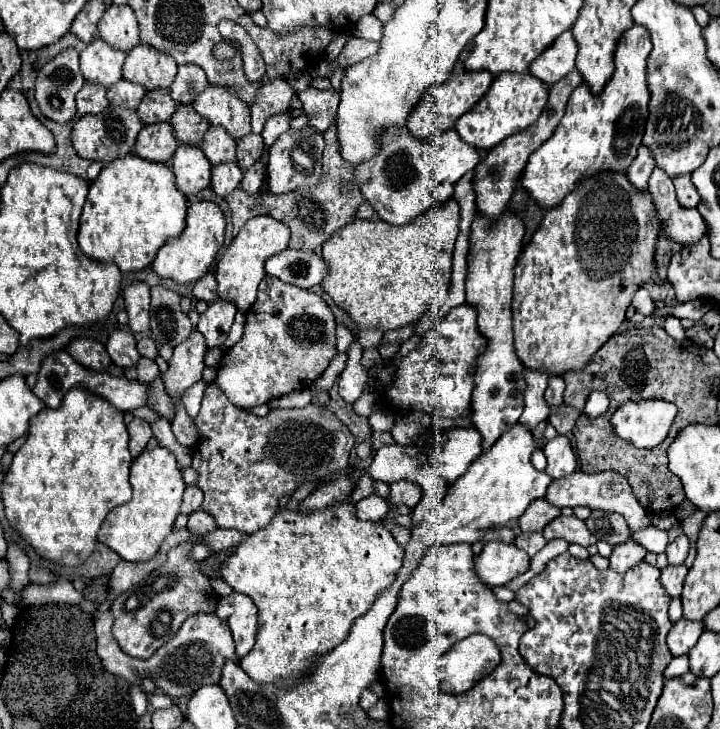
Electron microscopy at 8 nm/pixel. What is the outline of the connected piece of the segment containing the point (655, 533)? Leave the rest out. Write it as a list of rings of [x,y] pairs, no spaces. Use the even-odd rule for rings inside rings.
[[[648,525],[646,529],[632,533],[632,538],[638,545],[646,547],[646,551],[652,551],[652,553],[664,553],[664,549],[668,545],[668,533],[654,525]]]

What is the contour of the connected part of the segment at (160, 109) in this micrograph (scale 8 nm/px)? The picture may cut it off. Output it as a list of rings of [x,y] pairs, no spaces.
[[[160,89],[160,91],[150,91],[144,95],[140,107],[136,109],[140,121],[144,125],[148,123],[162,123],[162,121],[170,121],[170,117],[176,111],[176,103],[170,97],[168,91]]]

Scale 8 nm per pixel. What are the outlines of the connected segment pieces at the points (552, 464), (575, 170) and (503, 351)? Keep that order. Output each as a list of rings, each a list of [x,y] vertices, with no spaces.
[[[558,435],[552,441],[548,441],[546,447],[544,447],[544,455],[546,455],[546,461],[548,461],[544,471],[552,479],[562,479],[562,477],[576,471],[576,455],[572,451],[568,437]]]
[[[634,25],[632,29],[628,29],[616,47],[616,71],[610,77],[610,81],[606,83],[602,95],[594,97],[590,93],[590,89],[584,85],[578,85],[568,103],[566,103],[566,113],[562,117],[562,121],[558,123],[556,131],[552,133],[552,137],[548,141],[544,141],[532,155],[530,161],[522,173],[520,185],[522,189],[542,207],[542,209],[554,209],[556,205],[562,203],[562,199],[574,191],[574,187],[588,179],[598,175],[598,171],[628,171],[630,163],[634,161],[642,135],[644,135],[644,125],[646,125],[646,117],[648,117],[648,99],[650,93],[646,89],[646,59],[650,53],[650,35],[644,27]]]
[[[506,211],[492,227],[488,227],[488,219],[480,213],[472,223],[470,251],[466,255],[468,261],[468,277],[466,277],[466,303],[474,305],[478,311],[478,329],[486,335],[486,351],[478,357],[476,367],[476,387],[472,395],[472,423],[476,431],[482,435],[482,449],[488,451],[498,435],[506,427],[518,423],[524,411],[524,365],[516,357],[514,337],[512,337],[512,281],[514,281],[514,265],[516,257],[522,249],[524,223],[510,211]]]

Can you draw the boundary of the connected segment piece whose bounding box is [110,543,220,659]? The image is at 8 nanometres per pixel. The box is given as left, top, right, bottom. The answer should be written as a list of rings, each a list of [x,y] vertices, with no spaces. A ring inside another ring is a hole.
[[[190,543],[186,547],[174,547],[168,553],[168,561],[154,573],[154,575],[176,575],[176,581],[160,593],[150,587],[152,579],[146,579],[144,583],[138,583],[130,587],[126,593],[118,595],[112,603],[110,611],[114,615],[114,637],[120,645],[120,649],[132,657],[148,659],[156,649],[160,649],[166,641],[172,639],[172,635],[180,629],[180,625],[188,619],[188,615],[194,613],[214,613],[218,605],[218,595],[214,593],[210,579],[200,571],[200,565],[196,559],[190,557]]]

